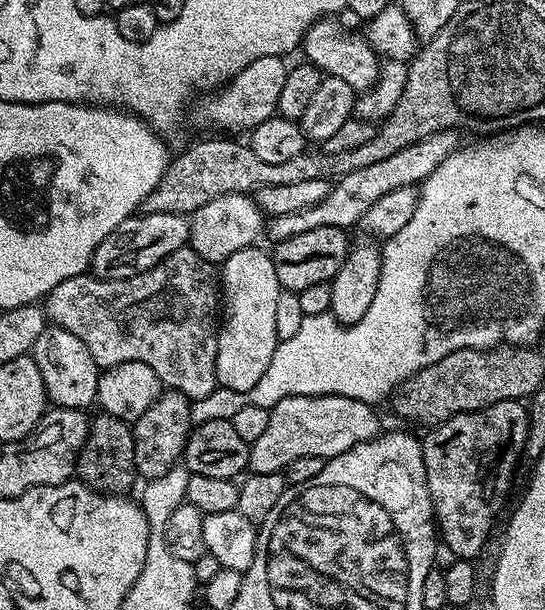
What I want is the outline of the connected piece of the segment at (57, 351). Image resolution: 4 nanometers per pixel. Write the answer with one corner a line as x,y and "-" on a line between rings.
45,325
42,336
34,340
30,357
38,364
38,372
42,372
42,384
46,384
48,400
53,407
84,412
88,405
96,402
102,370
96,365
94,356
90,356
90,348
86,348
78,336
61,326

